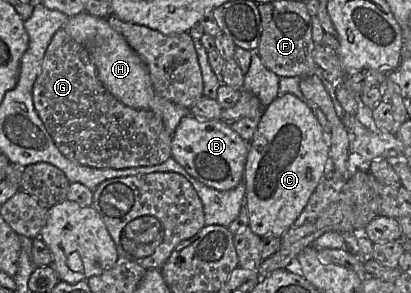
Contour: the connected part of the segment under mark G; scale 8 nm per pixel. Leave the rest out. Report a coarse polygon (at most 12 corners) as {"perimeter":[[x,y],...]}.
{"perimeter":[[59,29],[33,87],[57,148],[95,168],[155,166],[172,135],[118,101]]}

